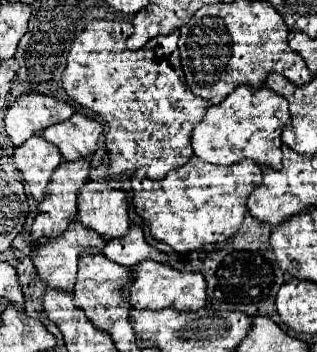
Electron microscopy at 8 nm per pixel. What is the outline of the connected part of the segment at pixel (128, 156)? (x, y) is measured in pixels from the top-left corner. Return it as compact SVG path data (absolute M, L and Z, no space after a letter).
M92 20L92 24L86 26L86 28L78 34L78 38L72 42L72 48L70 48L68 58L66 58L68 64L66 64L66 70L62 72L62 88L66 90L66 94L68 94L74 102L78 102L82 108L88 108L88 110L96 112L96 114L102 116L102 120L108 124L106 150L108 150L108 158L110 158L110 168L112 168L116 174L120 174L120 172L134 172L134 170L138 170L138 168L142 168L142 166L148 166L146 174L148 174L150 178L154 178L154 180L160 180L160 178L164 178L170 170L182 166L182 162L188 162L188 158L192 156L192 146L190 146L192 126L202 120L204 110L206 110L206 106L210 106L210 102L206 102L204 98L194 96L194 94L190 92L190 88L186 86L184 74L182 74L182 66L180 66L180 58L178 58L178 30L172 30L172 32L166 34L166 36L164 36L164 34L154 36L154 38L152 38L150 42L146 42L146 46L140 48L140 50L128 50L128 48L126 48L126 38L130 36L130 32L132 32L132 24L130 24L130 22L112 22L112 24L108 24L106 20Z

